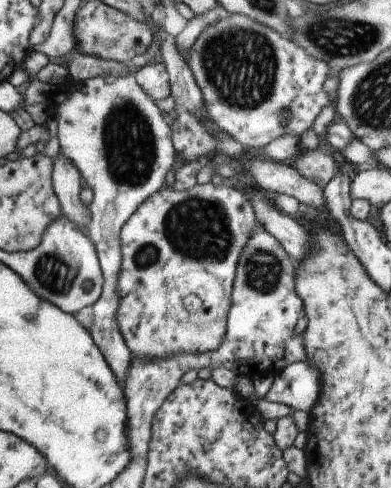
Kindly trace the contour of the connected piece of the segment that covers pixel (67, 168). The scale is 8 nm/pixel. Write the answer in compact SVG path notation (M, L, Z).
M59 152L51 156L51 159L51 188L61 206L61 215L85 234L90 218L87 219L83 215L85 207L88 207L79 201L79 193L82 190L80 174L76 166Z

